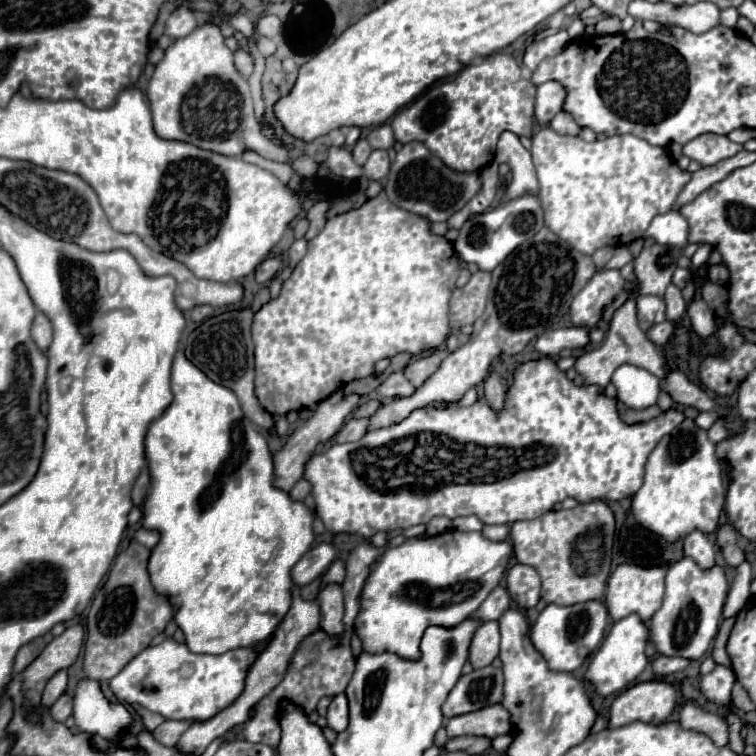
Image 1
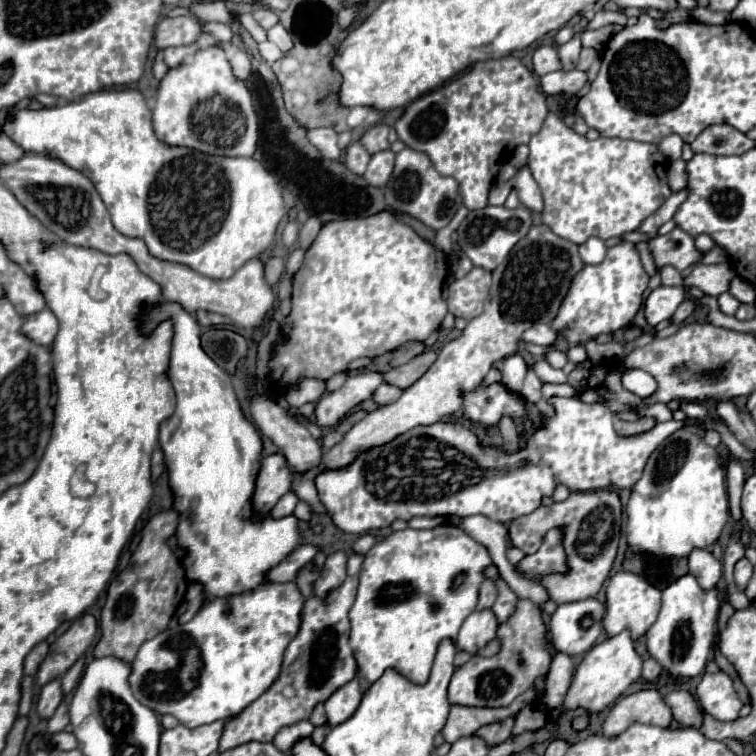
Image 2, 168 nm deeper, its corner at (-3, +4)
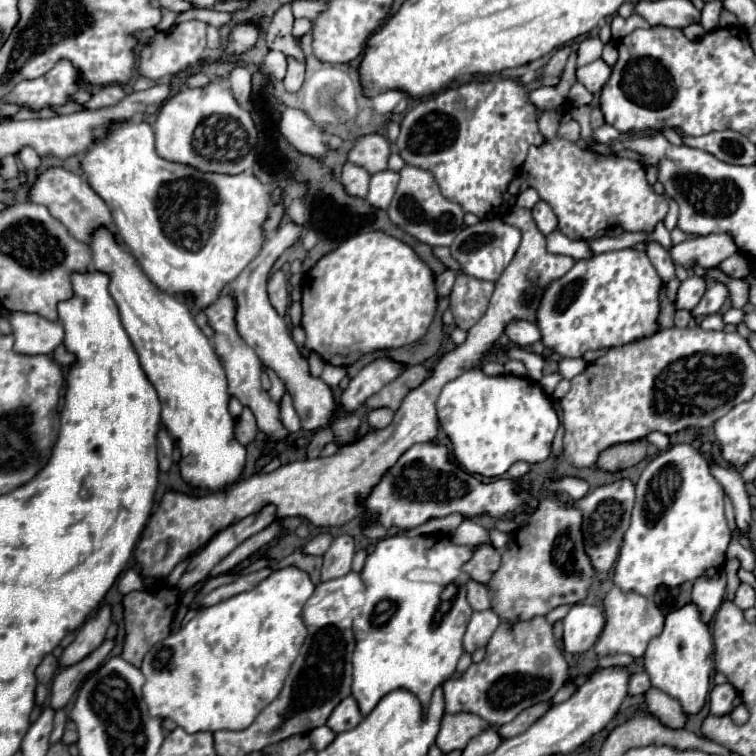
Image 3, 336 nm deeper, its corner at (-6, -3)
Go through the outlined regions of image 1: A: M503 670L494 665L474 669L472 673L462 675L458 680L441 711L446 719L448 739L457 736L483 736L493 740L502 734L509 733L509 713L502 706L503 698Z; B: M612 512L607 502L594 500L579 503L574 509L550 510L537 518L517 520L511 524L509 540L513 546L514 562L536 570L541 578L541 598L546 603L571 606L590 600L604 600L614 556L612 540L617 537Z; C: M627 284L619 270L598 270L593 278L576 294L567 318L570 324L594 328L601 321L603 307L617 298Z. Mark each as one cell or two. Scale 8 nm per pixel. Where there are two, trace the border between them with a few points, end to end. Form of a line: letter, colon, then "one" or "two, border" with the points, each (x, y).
A: two, border (500, 703), (485, 705), (480, 709), (461, 713), (446, 720)
B: one
C: one

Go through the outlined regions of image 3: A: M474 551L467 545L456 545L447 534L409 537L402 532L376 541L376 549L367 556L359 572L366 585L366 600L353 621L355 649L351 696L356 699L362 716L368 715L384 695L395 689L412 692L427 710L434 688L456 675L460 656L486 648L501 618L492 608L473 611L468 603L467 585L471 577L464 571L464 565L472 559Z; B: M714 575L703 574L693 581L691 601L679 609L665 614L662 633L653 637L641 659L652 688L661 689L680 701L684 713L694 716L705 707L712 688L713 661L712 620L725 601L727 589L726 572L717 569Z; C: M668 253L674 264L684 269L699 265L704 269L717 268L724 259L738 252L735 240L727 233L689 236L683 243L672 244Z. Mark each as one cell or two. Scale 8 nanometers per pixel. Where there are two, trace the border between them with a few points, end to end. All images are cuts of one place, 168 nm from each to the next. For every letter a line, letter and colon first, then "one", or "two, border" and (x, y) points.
A: two, border (473, 611), (462, 638), (462, 648), (464, 651)
B: two, border (691, 599), (701, 617), (710, 623)
C: one

